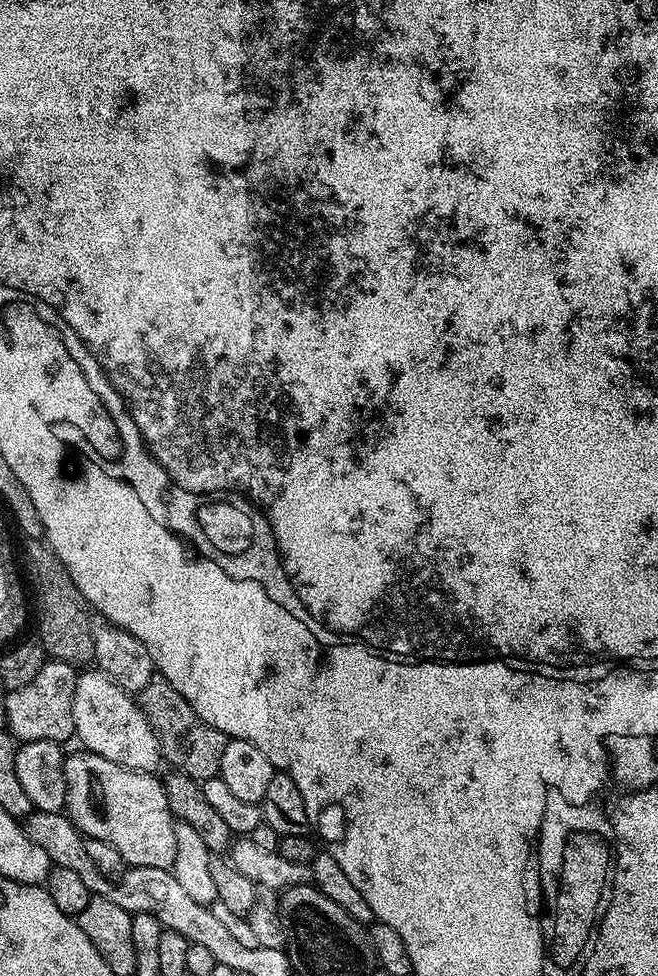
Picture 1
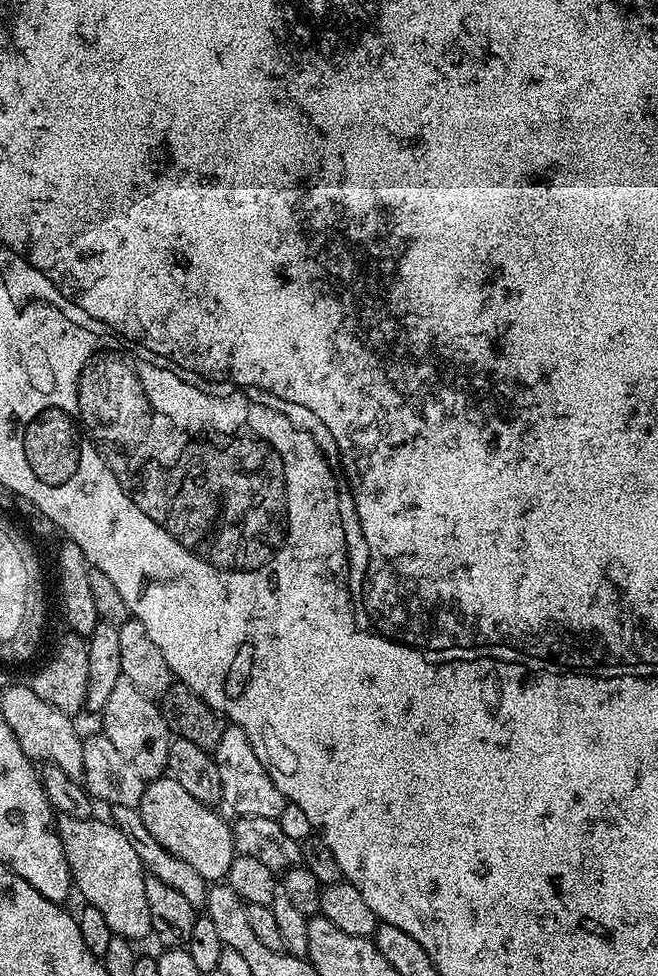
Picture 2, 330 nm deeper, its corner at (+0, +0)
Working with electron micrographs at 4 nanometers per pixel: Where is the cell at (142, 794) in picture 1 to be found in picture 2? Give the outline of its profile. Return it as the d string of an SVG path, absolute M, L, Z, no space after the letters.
M156 778L145 787L140 799L139 814L146 830L170 854L182 858L202 878L209 882L220 882L230 870L230 862L238 854L232 841L231 823L216 813L215 807L198 802L178 782L171 778Z

